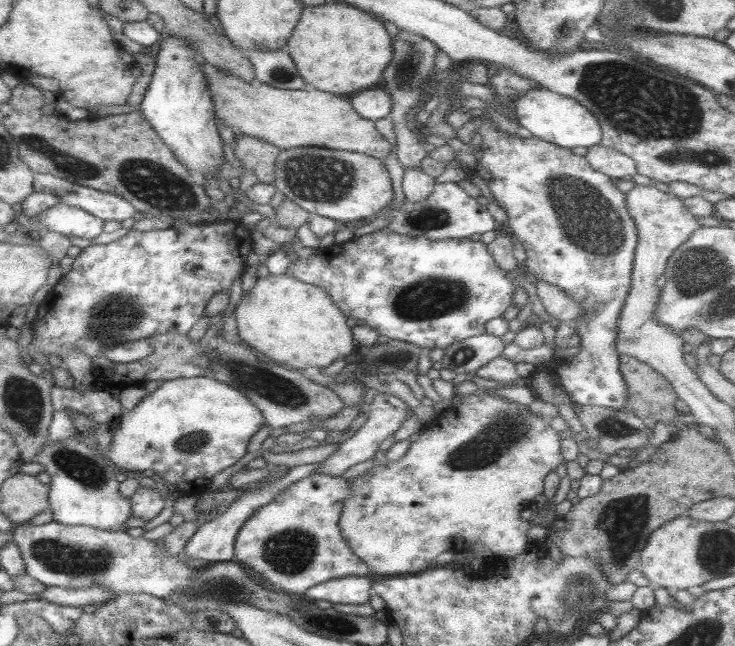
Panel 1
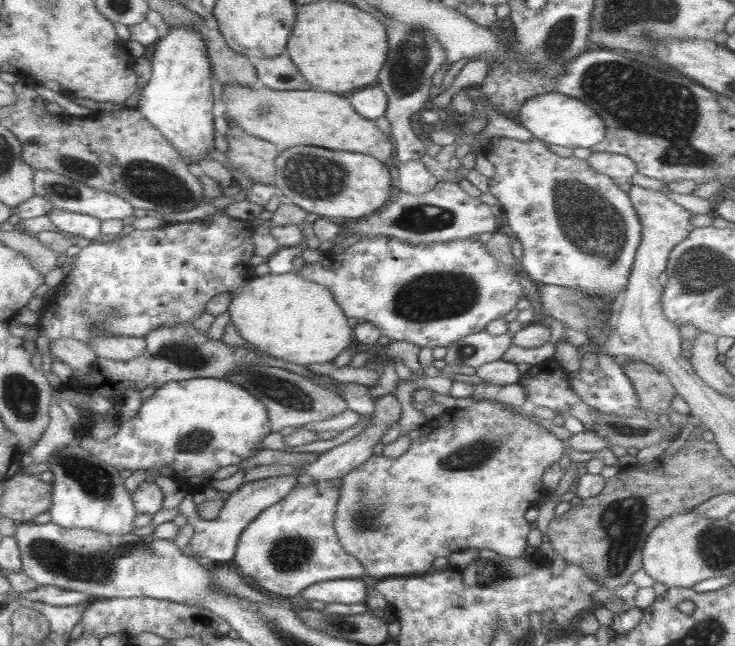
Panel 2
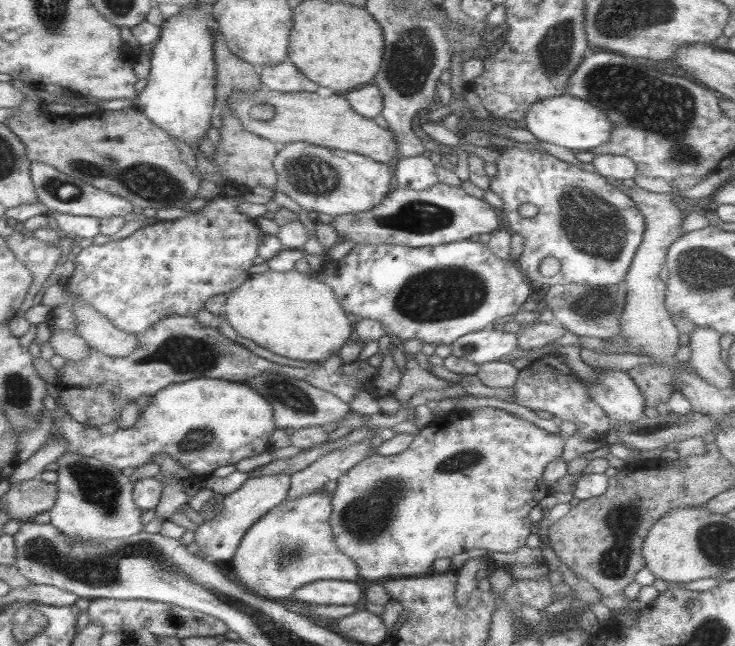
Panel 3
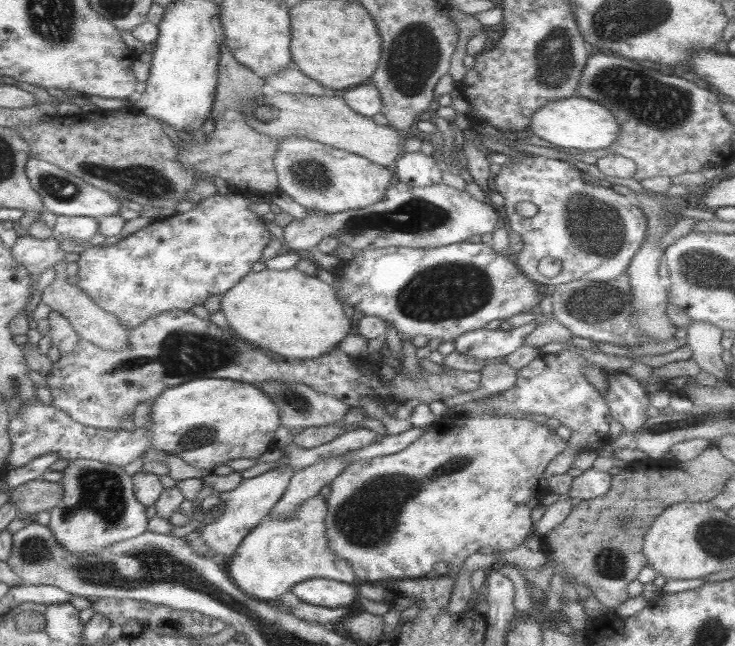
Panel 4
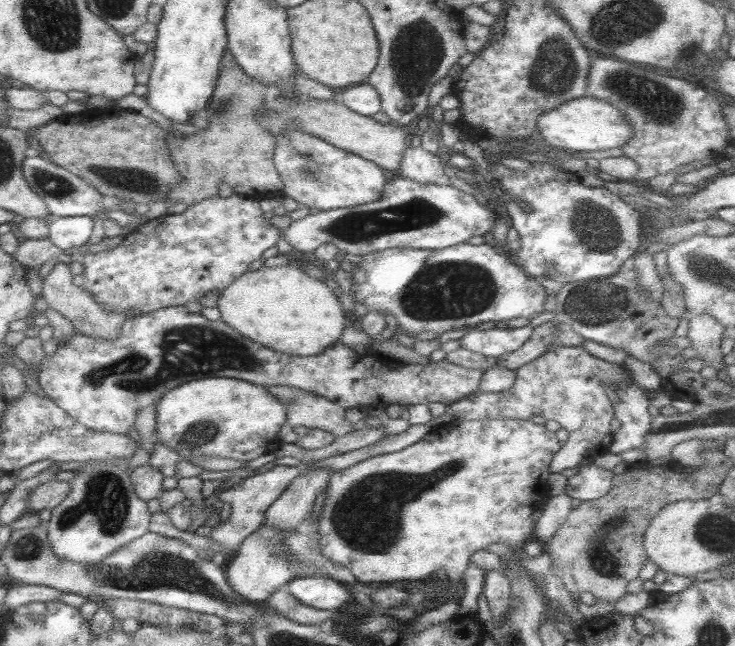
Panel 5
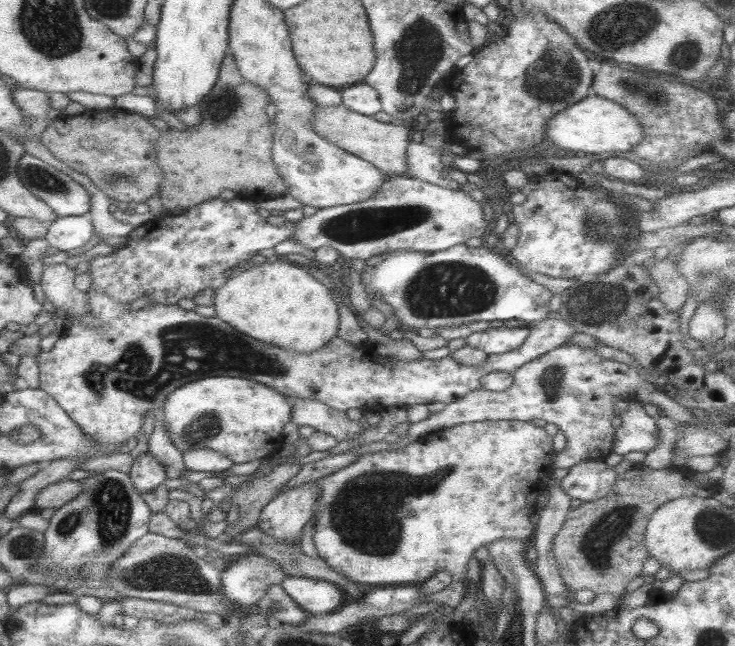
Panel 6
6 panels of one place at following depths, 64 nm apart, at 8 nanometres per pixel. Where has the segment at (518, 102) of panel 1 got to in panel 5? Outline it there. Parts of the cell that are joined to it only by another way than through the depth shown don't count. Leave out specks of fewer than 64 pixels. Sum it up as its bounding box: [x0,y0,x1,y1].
[537,95,631,152]

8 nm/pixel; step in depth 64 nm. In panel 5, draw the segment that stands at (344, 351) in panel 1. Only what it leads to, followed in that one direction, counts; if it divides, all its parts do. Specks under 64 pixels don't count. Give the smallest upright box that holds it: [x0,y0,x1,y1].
[217,265,345,357]

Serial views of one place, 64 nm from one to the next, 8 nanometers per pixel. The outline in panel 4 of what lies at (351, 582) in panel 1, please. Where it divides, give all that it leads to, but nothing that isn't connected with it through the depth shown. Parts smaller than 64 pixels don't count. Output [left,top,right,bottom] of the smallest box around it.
[290,578,358,608]

